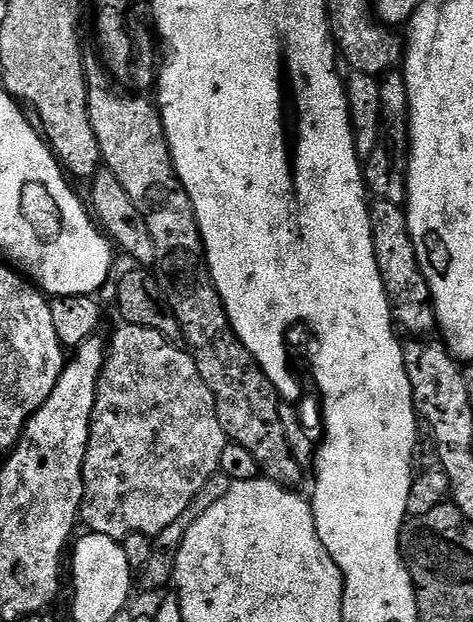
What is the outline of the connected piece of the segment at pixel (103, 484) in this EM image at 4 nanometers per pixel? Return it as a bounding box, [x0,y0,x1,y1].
[80,323,228,542]

